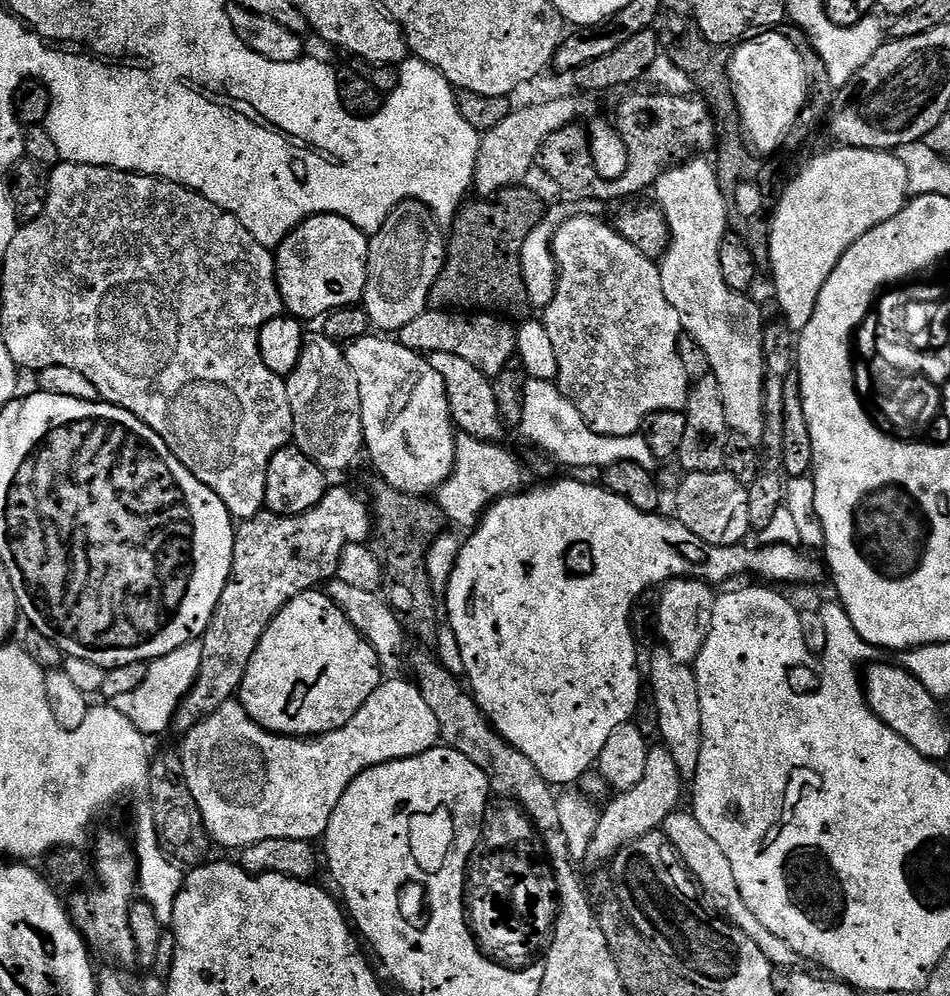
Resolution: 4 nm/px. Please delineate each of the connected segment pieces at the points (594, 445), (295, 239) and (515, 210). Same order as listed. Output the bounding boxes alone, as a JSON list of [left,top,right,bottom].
[[518,379,657,470],[274,216,369,322],[429,187,546,322]]

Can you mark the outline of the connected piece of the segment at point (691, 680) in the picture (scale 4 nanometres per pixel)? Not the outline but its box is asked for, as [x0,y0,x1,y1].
[646,646,702,777]

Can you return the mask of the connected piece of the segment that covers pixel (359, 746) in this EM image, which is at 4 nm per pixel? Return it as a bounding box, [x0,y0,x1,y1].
[178,678,441,850]

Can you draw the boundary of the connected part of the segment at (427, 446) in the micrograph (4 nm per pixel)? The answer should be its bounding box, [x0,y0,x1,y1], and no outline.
[346,334,458,496]

